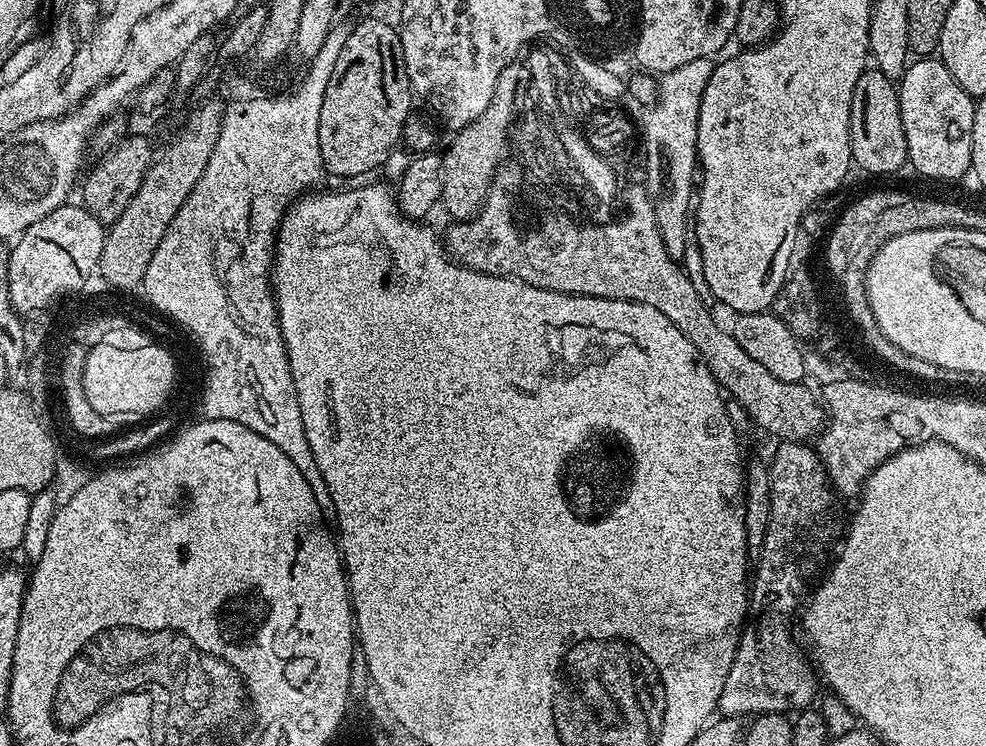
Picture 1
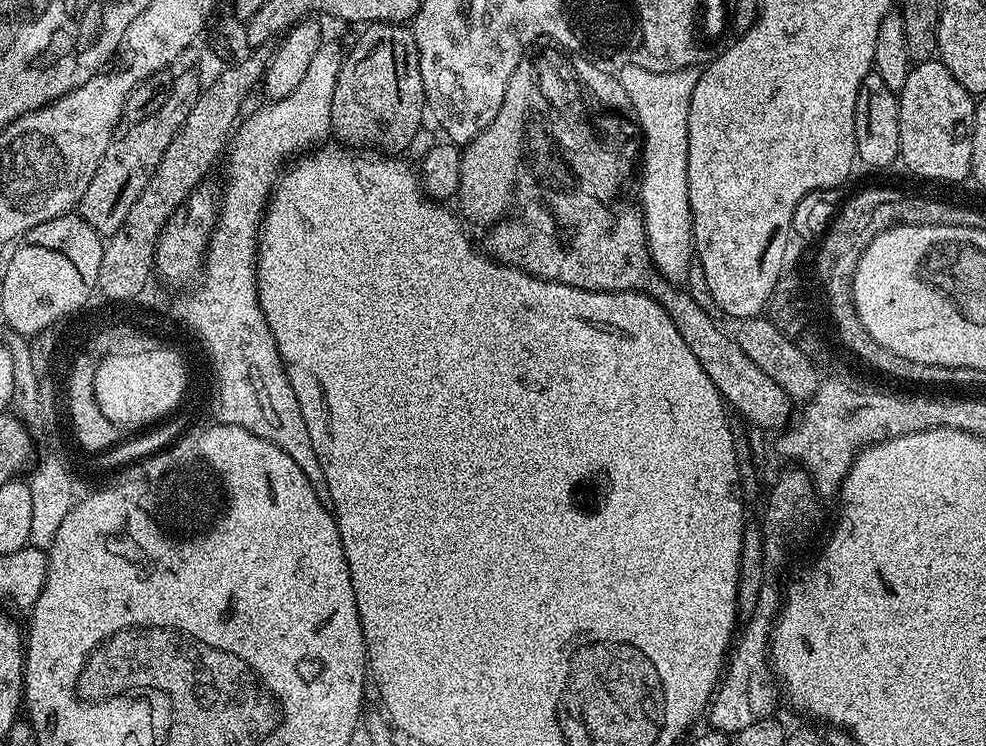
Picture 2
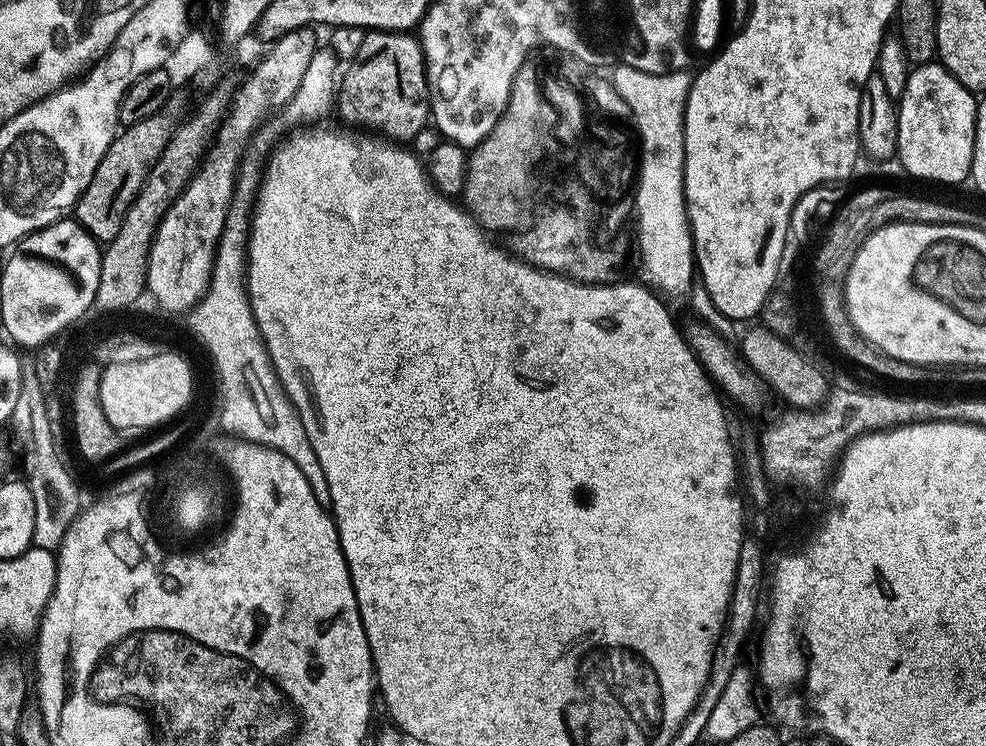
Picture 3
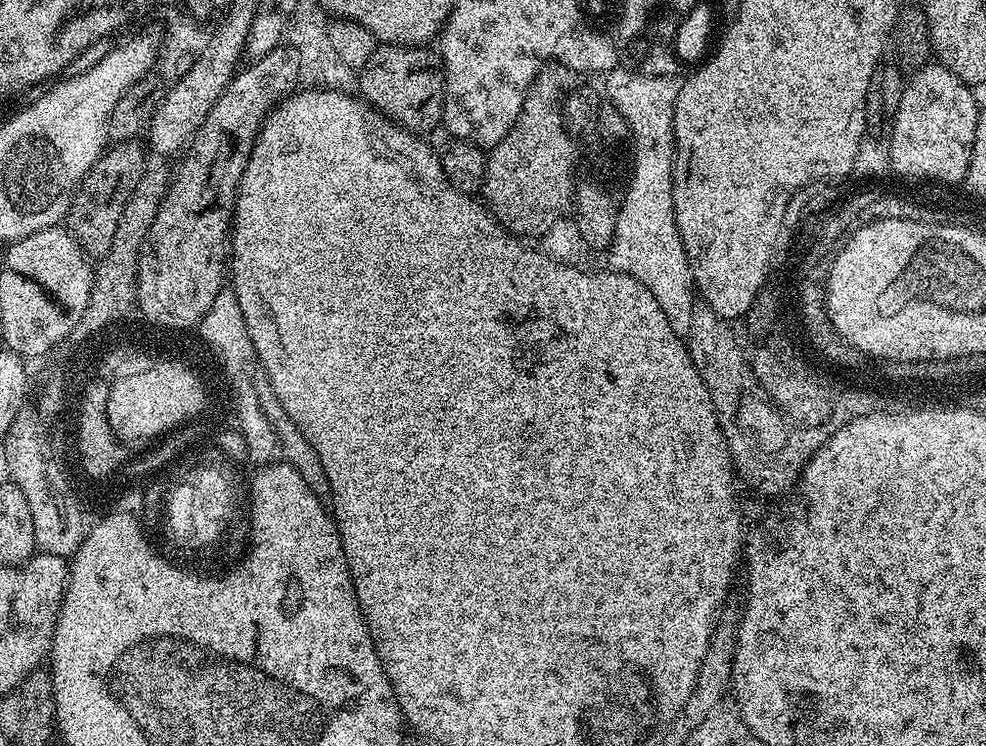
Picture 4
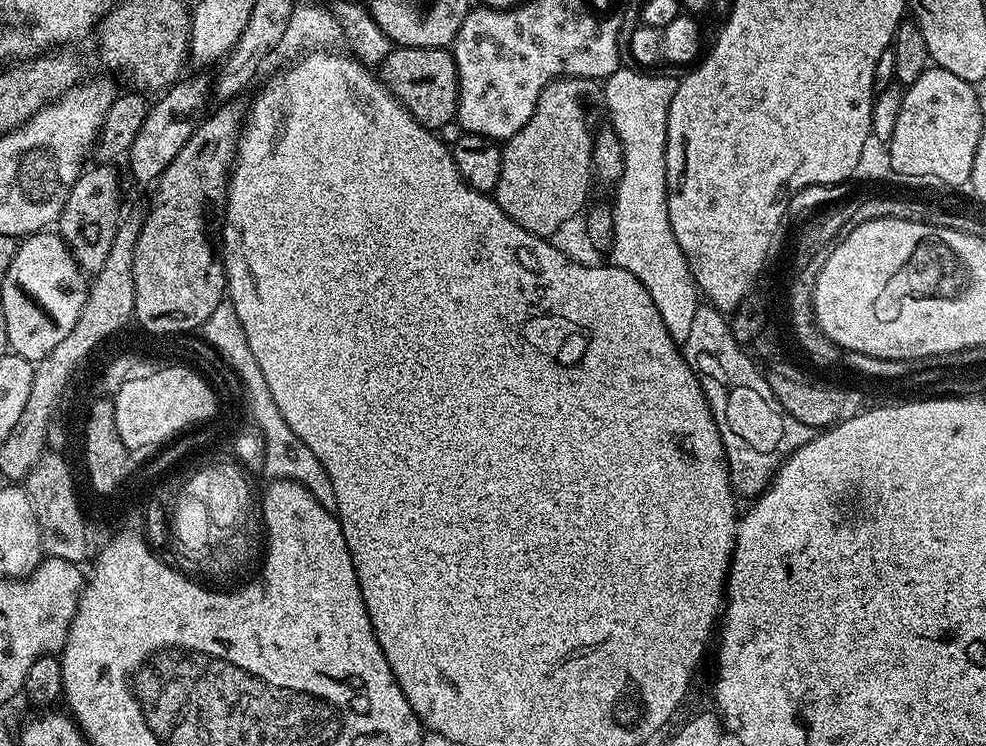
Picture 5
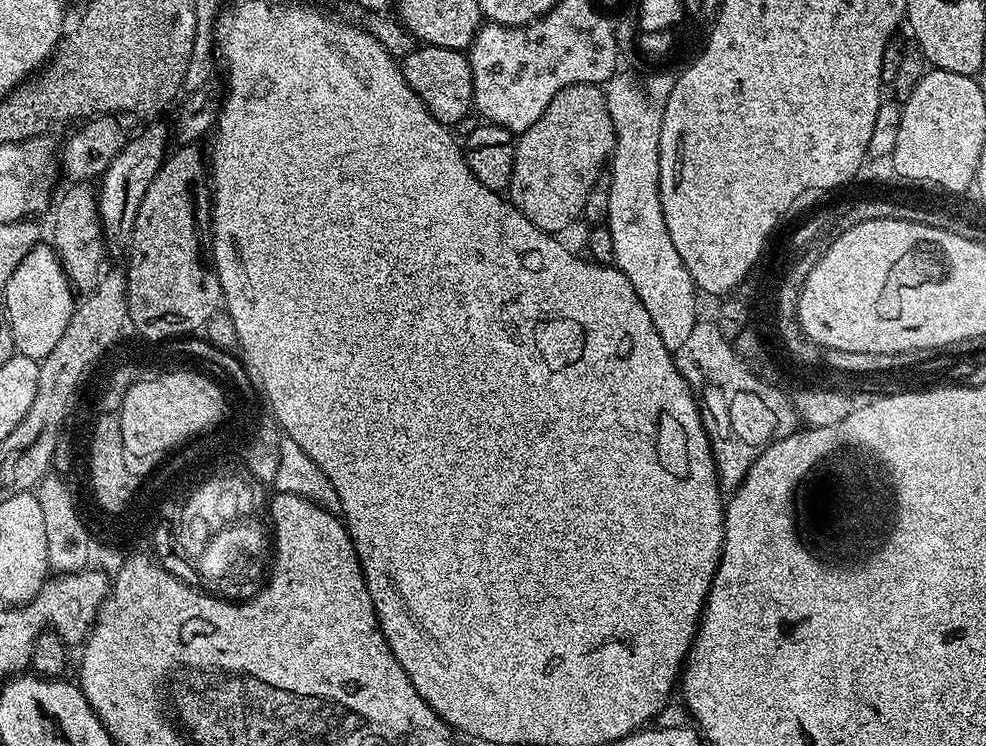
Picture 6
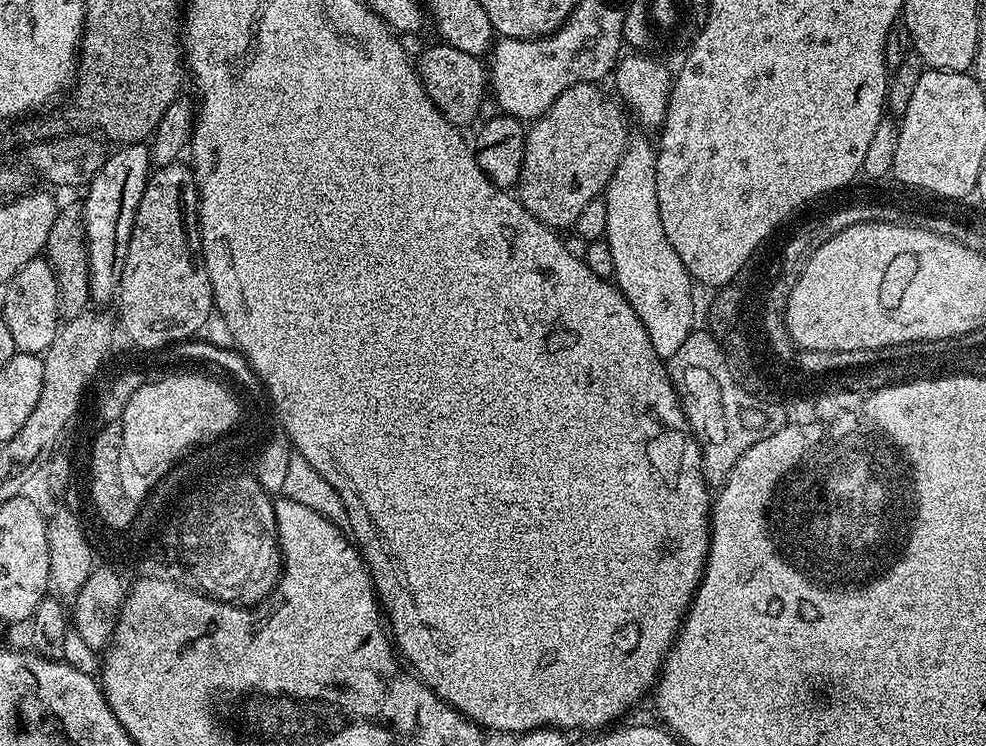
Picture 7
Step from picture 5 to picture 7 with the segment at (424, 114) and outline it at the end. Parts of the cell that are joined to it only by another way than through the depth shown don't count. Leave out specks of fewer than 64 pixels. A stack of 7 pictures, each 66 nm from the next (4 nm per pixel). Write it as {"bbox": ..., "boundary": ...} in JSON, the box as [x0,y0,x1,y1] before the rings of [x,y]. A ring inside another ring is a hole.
{"bbox":[418,42,486,126],"boundary":[[[443,42],[425,47],[418,57],[420,81],[426,90],[429,100],[434,102],[437,112],[444,115],[454,126],[475,125],[476,115],[486,100],[486,64],[481,57],[466,54],[466,50],[458,50]]]}

